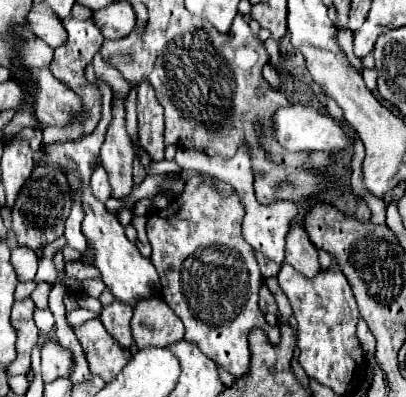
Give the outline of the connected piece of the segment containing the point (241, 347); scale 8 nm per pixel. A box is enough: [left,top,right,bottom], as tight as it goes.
[147,176,279,378]

